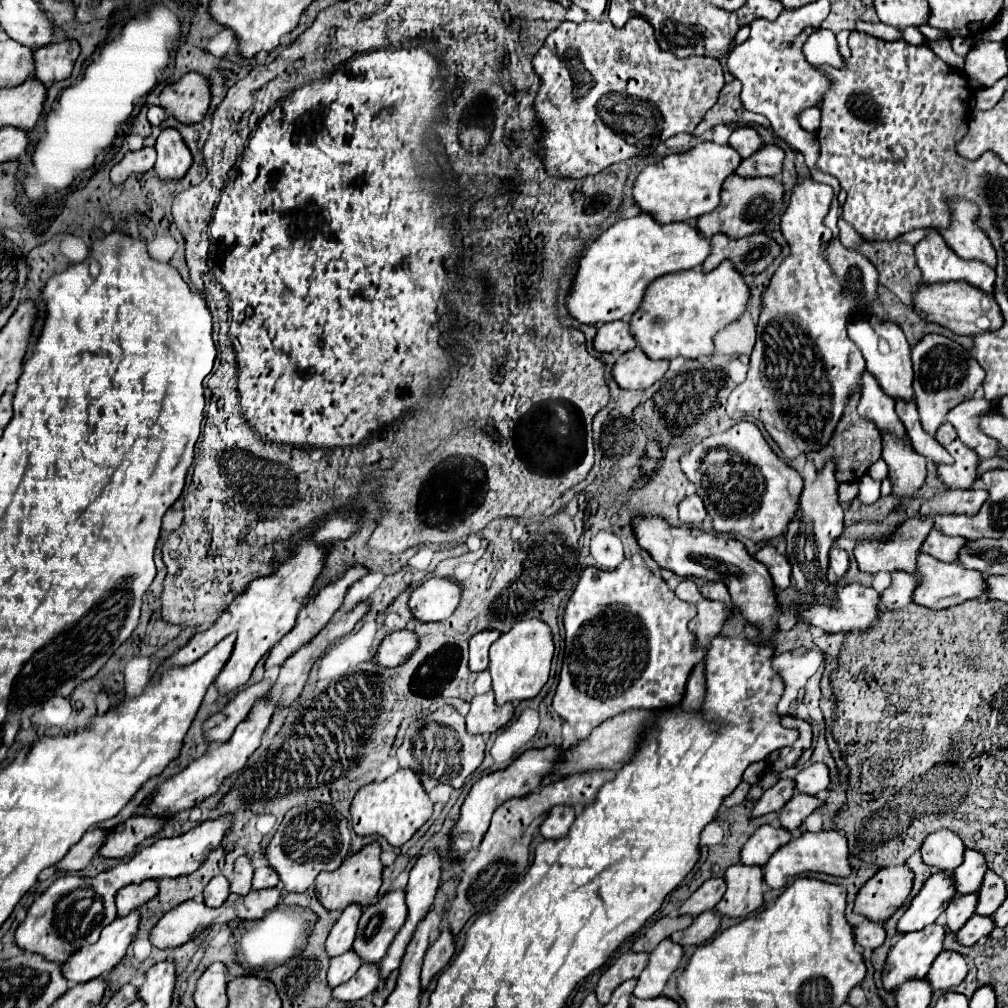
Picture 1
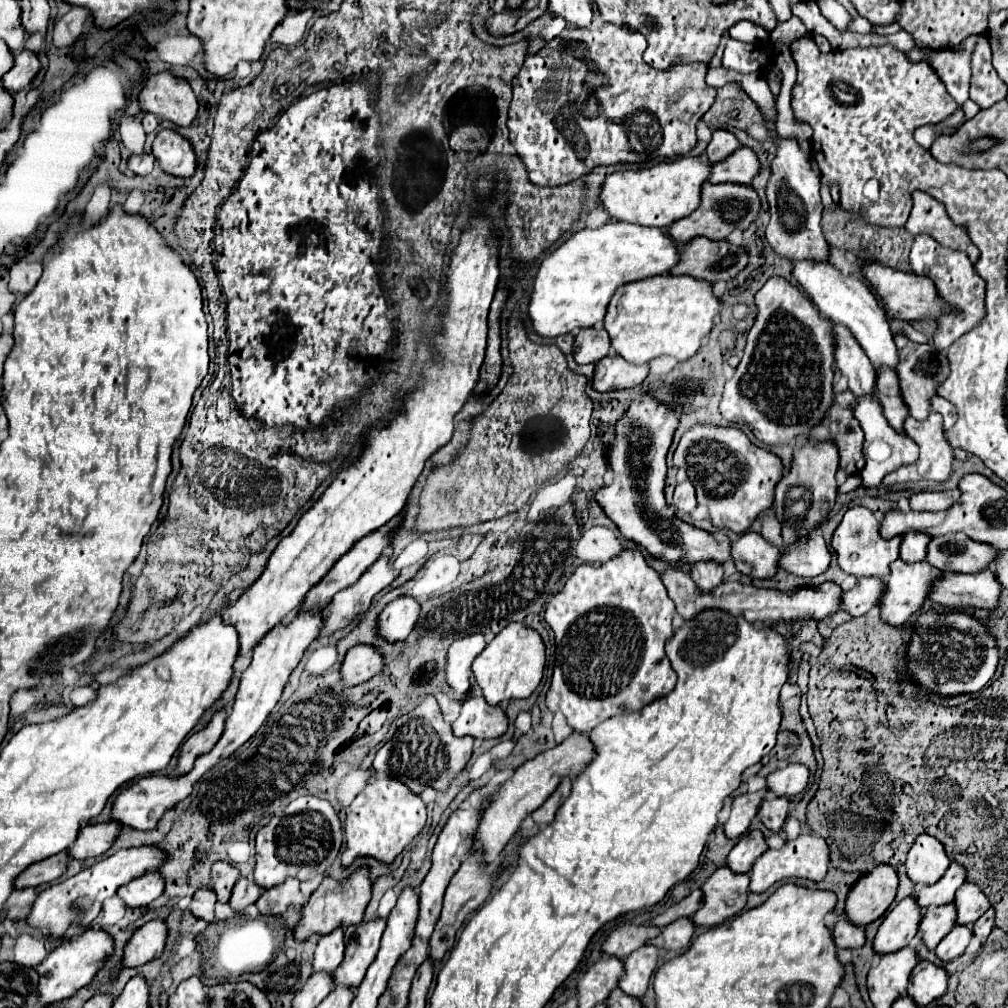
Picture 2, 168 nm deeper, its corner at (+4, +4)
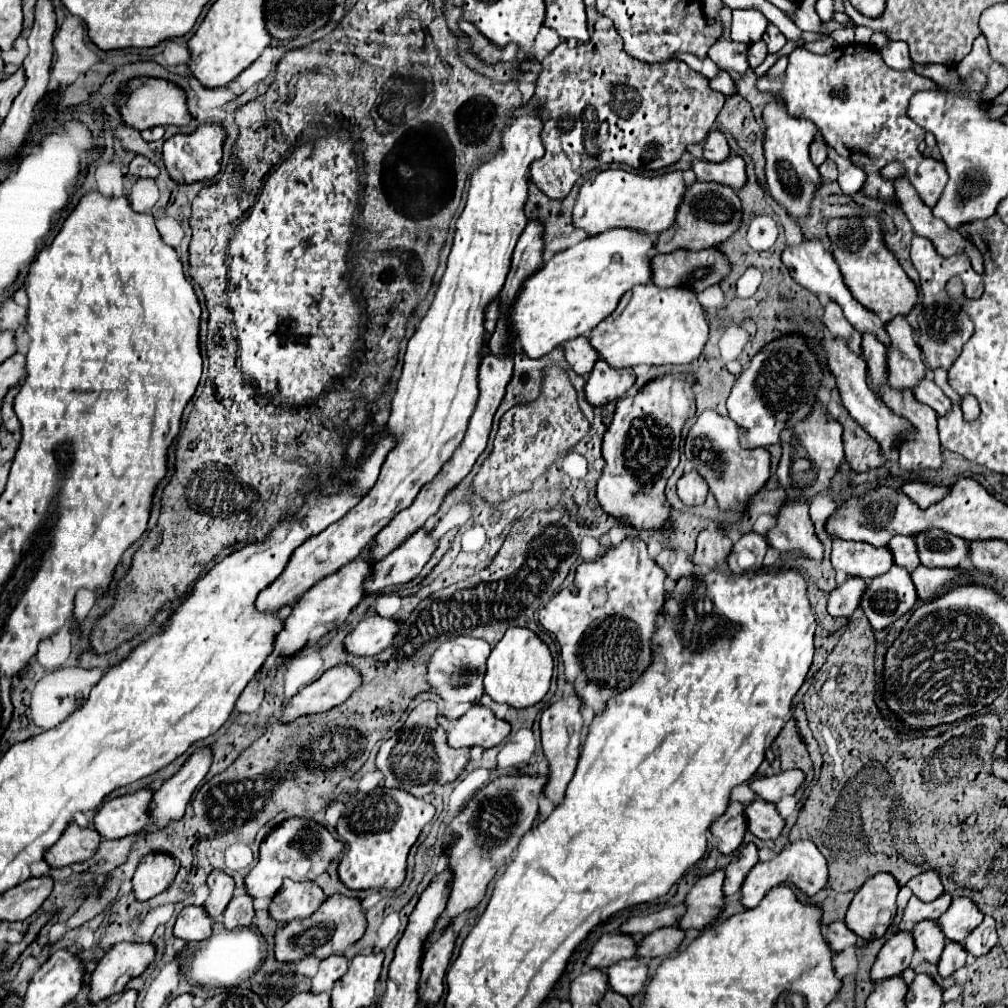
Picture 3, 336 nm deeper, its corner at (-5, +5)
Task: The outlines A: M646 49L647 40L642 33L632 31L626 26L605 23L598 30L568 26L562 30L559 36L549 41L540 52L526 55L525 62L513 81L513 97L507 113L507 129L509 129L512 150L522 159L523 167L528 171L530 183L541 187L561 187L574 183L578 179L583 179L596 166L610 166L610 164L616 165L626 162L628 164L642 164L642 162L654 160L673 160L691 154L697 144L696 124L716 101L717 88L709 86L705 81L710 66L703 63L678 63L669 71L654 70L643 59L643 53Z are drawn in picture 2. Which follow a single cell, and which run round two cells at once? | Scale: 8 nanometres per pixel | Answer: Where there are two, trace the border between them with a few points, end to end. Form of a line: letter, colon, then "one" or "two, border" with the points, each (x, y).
A: one

